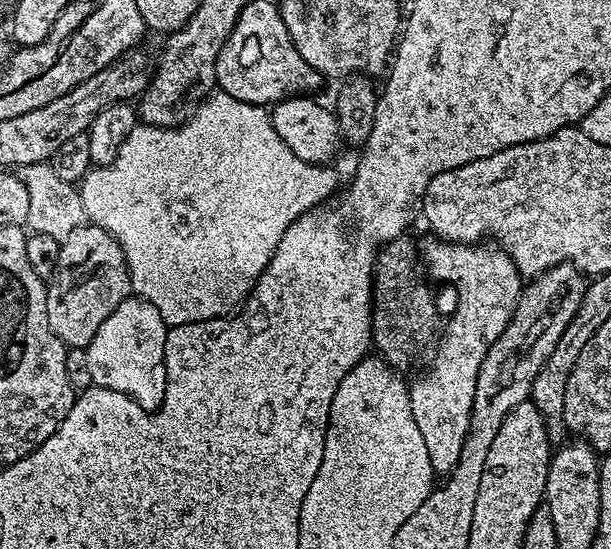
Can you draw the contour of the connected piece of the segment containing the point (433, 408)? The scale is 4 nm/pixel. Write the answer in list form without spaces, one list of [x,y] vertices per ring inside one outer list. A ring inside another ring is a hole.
[[[461,245],[458,252],[434,252],[422,258],[423,267],[433,281],[449,280],[456,287],[456,309],[452,312],[448,333],[445,336],[443,333],[435,345],[436,358],[432,362],[432,369],[425,376],[418,377],[414,382],[411,381],[408,390],[410,410],[414,410],[414,422],[418,422],[418,430],[426,441],[426,450],[430,450],[430,462],[433,473],[436,474],[451,472],[460,460],[464,439],[468,437],[468,429],[472,426],[474,386],[478,382],[479,367],[482,366],[482,360],[486,358],[491,344],[506,330],[522,291],[520,272],[514,266],[512,259],[504,253],[503,248],[480,247],[484,246]]]

